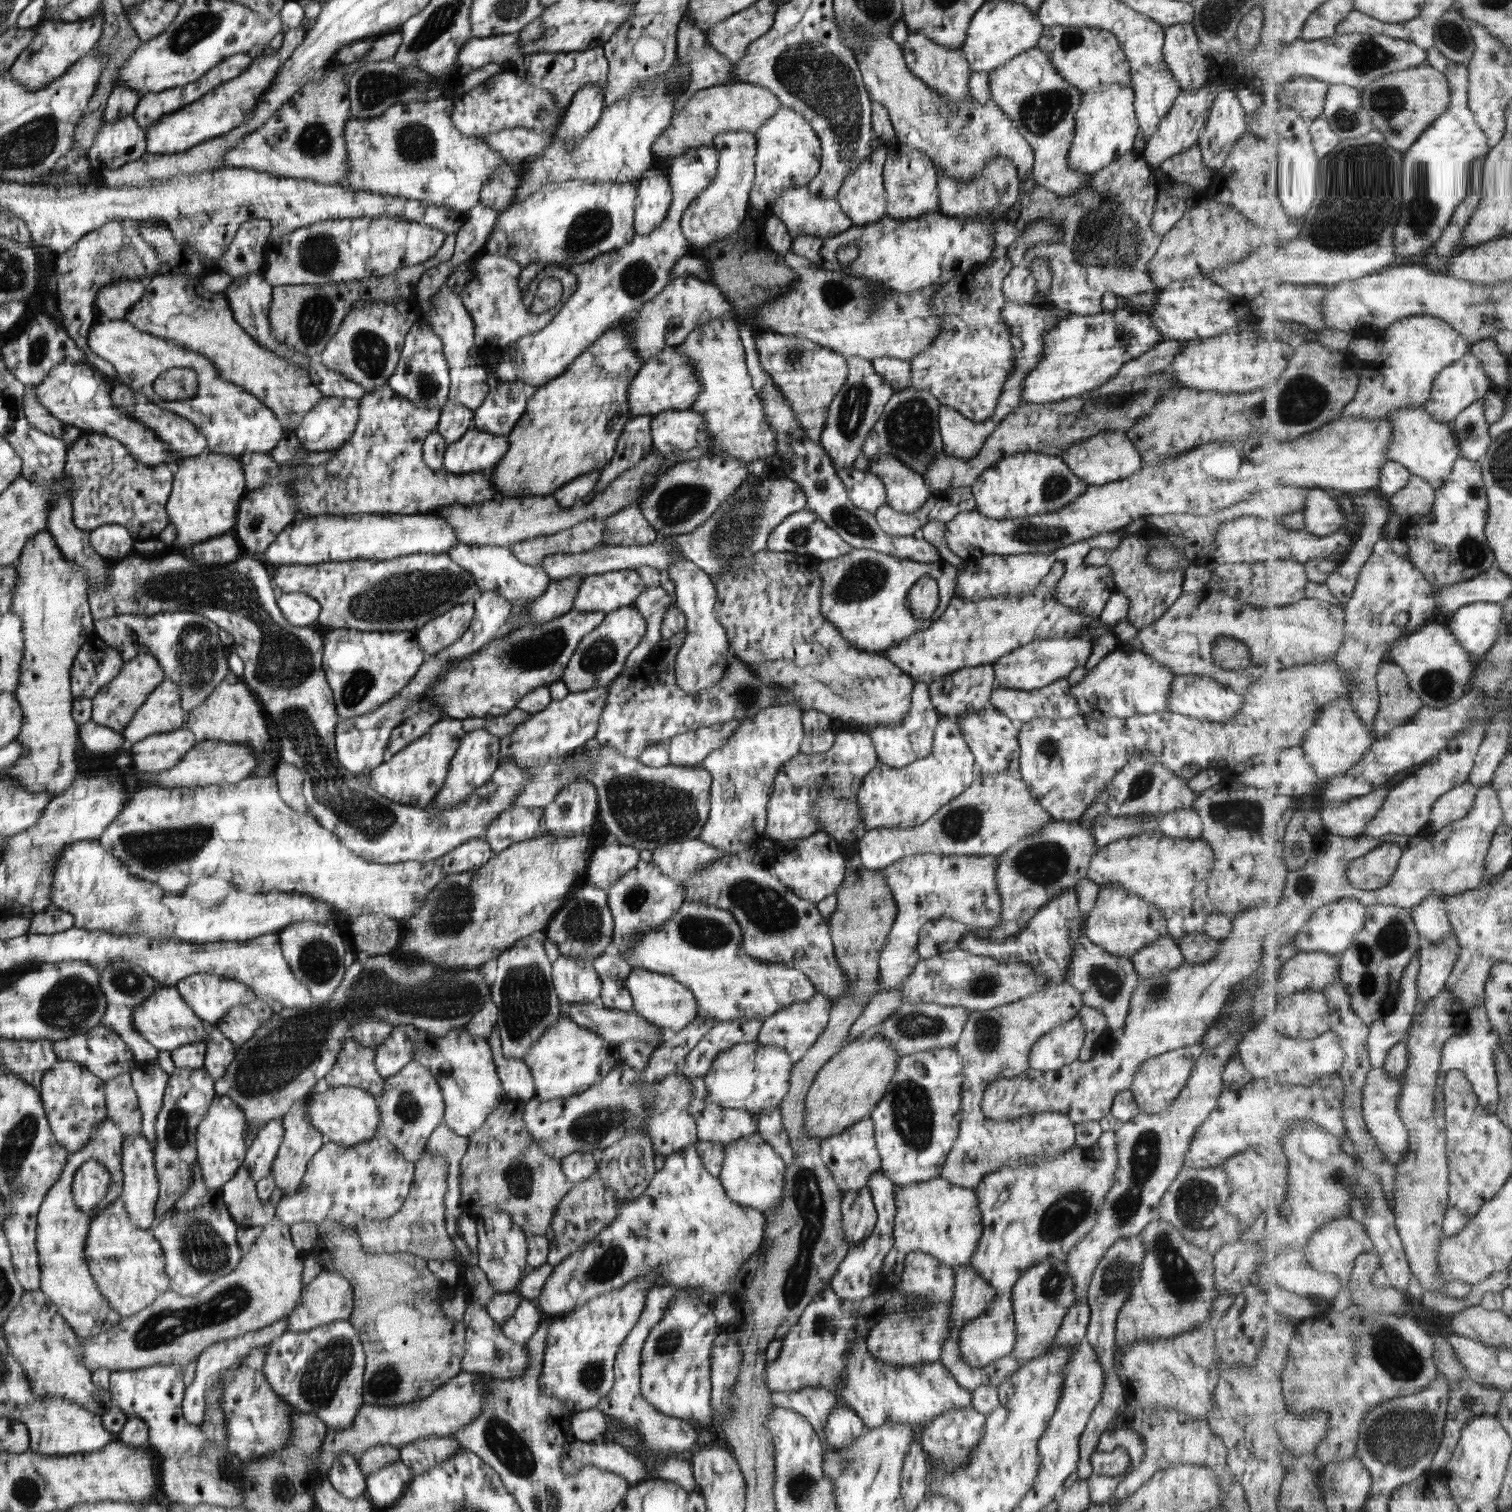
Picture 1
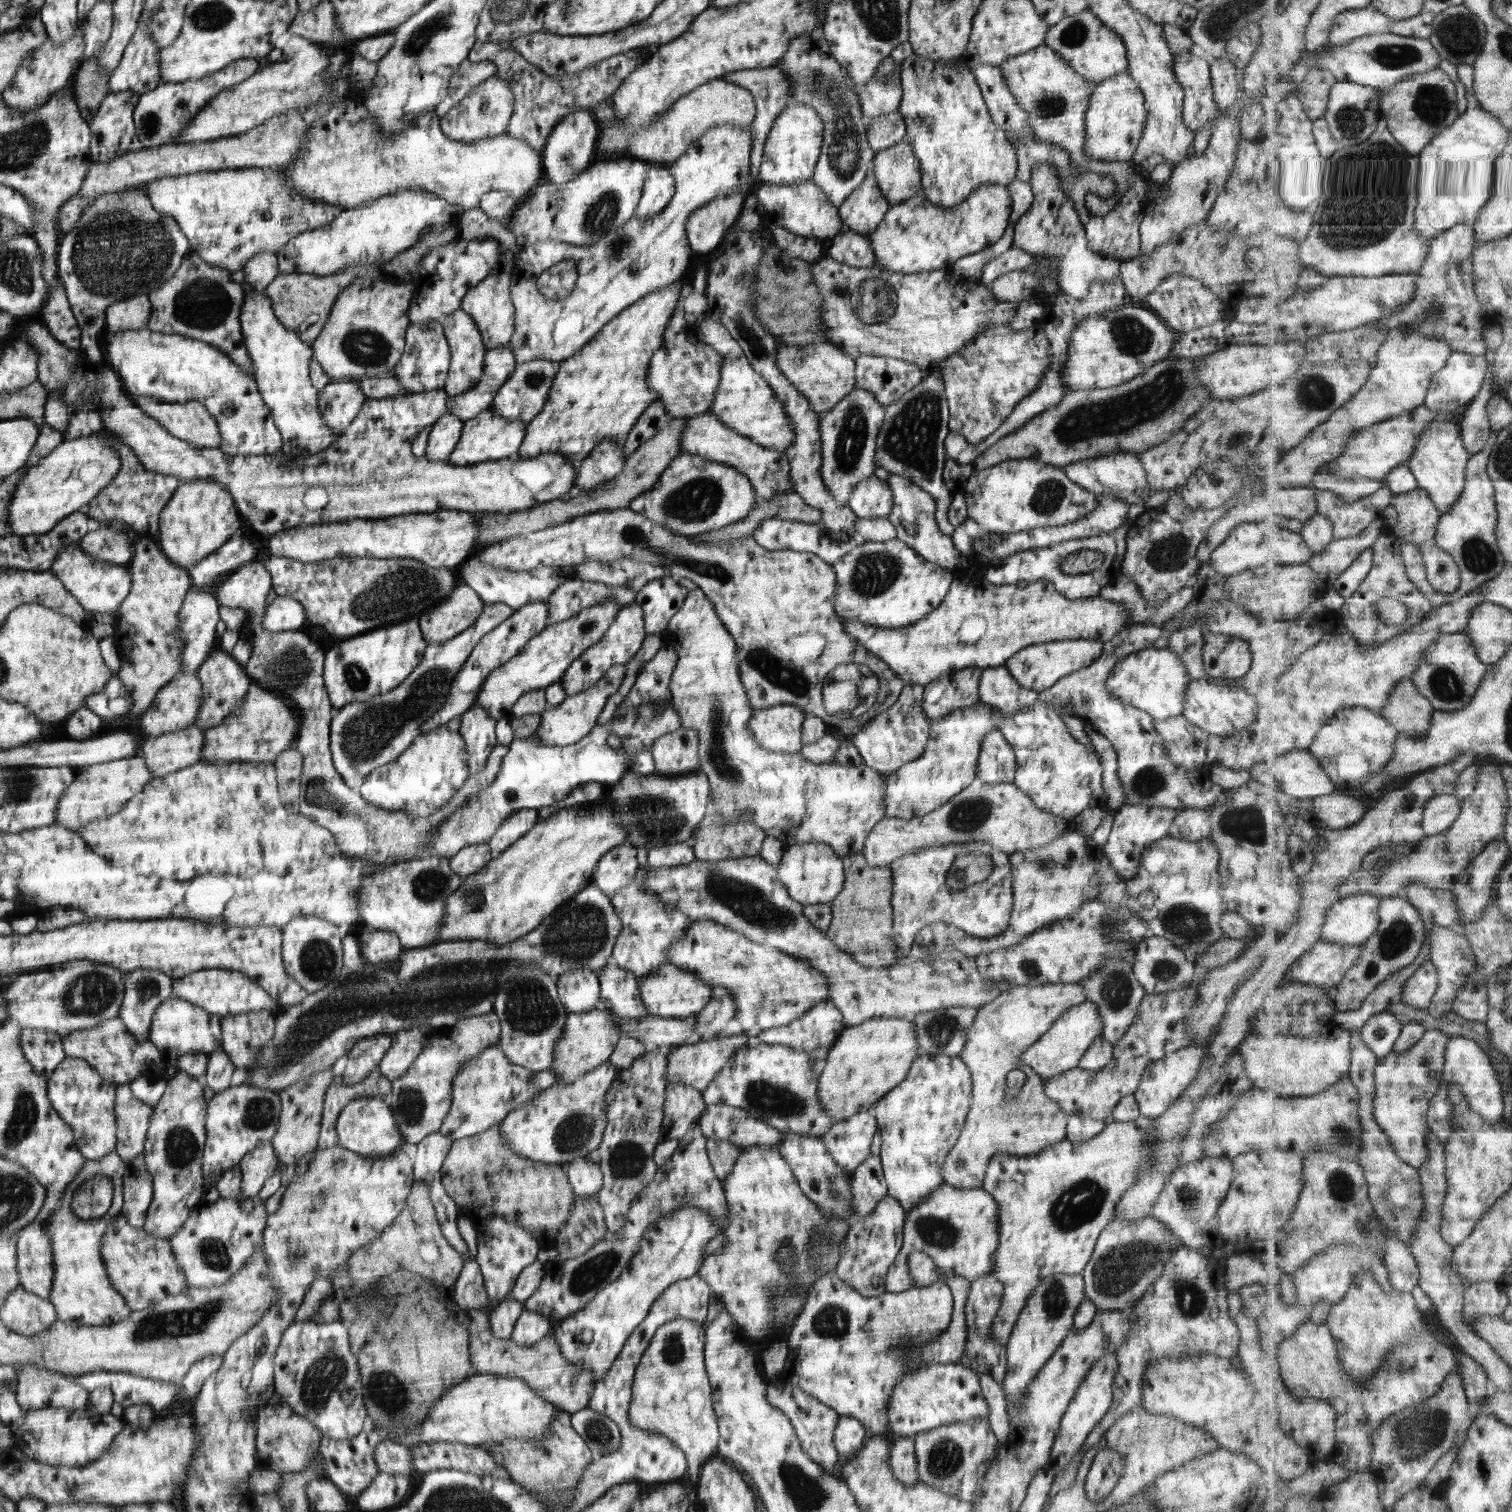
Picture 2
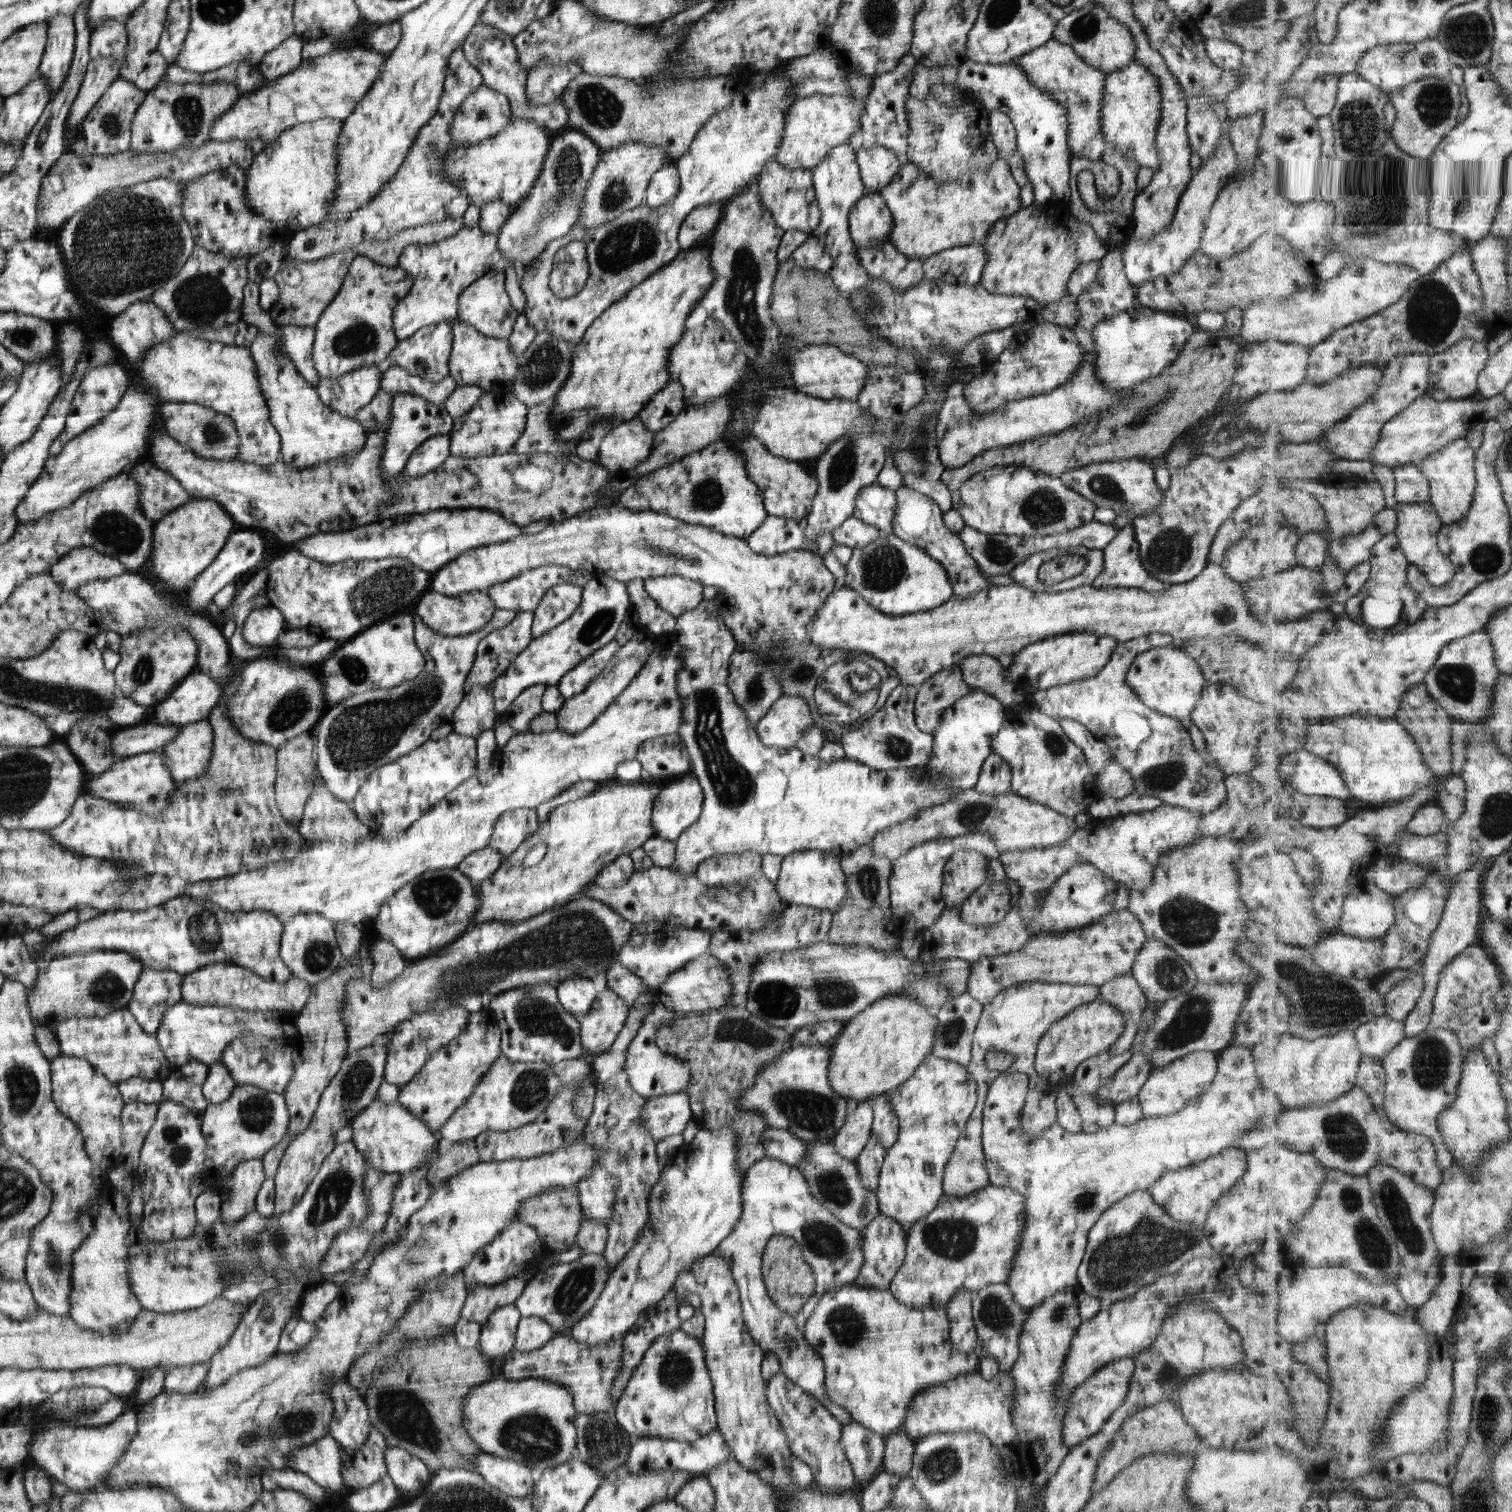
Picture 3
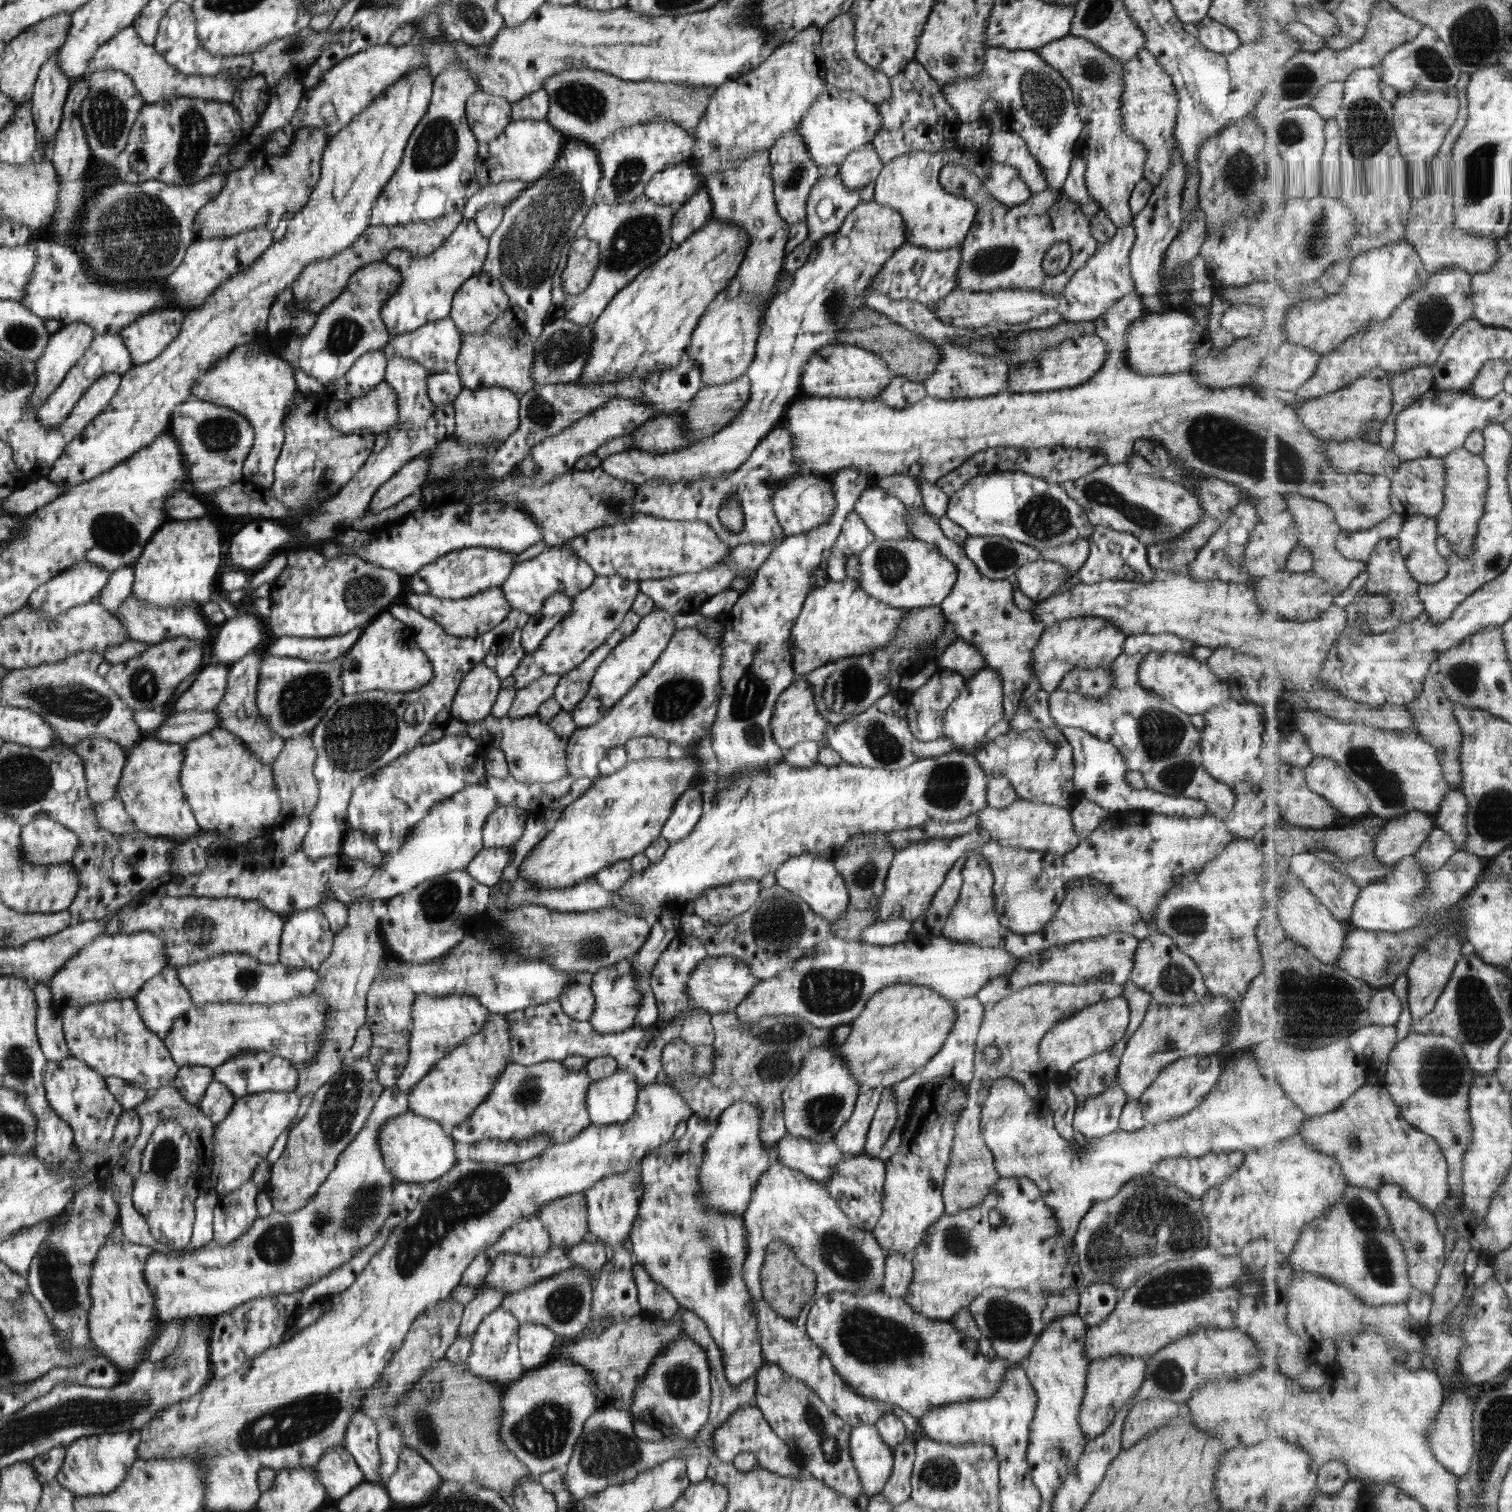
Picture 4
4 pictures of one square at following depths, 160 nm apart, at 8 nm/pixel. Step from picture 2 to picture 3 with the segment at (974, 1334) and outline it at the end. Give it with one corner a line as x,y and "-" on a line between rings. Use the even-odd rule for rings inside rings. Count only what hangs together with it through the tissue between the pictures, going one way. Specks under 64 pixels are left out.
1005,1283
991,1284
972,1293
971,1308
973,1328
976,1334
975,1354
978,1360
993,1357
998,1362
998,1373
1007,1373
1019,1356
1018,1338
1027,1313
1031,1309
1019,1306

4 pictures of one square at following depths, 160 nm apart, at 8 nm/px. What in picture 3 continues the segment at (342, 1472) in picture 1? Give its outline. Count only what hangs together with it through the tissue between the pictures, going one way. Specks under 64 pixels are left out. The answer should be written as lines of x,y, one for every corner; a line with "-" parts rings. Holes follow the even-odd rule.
377,1430
368,1433
367,1441
358,1450
352,1452
342,1448
342,1472
344,1484
349,1490
367,1488
373,1482
386,1476
386,1438

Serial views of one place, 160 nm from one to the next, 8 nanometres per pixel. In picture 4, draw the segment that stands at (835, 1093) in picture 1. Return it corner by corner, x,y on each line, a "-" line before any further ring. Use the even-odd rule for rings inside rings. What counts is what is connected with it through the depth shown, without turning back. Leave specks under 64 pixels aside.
890,984
879,989
867,1000
861,1012
849,1023
850,1031
843,1044
836,1050
843,1066
848,1068
861,1088
891,1087
903,1079
915,1077
921,1067
939,1050
956,1019
954,1004
938,992
925,986

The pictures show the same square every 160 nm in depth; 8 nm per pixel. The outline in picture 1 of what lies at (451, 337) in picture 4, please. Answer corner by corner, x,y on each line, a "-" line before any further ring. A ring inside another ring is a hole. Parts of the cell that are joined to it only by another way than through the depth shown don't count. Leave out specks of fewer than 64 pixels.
425,321
419,324
415,322
406,334
397,369
385,386
389,386
391,390
408,398
412,403
439,409
447,401
449,383
448,368
443,358
440,338

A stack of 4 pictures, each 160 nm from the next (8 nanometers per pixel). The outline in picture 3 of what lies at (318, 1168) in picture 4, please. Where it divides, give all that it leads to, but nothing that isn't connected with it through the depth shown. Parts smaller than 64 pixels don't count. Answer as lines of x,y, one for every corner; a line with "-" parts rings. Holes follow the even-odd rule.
387,1034
377,1036
365,1048
350,1051
346,1055
338,1073
319,1097
310,1124
302,1133
290,1139
273,1178
275,1185
273,1215
279,1216
287,1210
294,1209
294,1206
301,1201
306,1188
314,1181
322,1162
333,1152
335,1132
348,1126
371,1101
377,1098
378,1087
385,1076
386,1055
389,1052
385,1045
387,1040
389,1040

